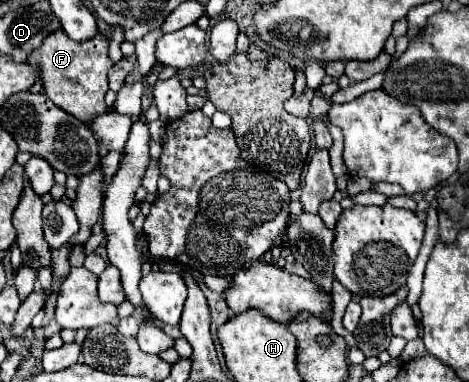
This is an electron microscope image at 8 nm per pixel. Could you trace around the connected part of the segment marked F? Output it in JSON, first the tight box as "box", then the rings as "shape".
{"box":[30,30,114,124],"shape":[[[58,30],[46,38],[44,46],[30,54],[30,64],[40,70],[44,94],[80,122],[90,124],[96,116],[108,110],[104,102],[108,92],[106,76],[114,62],[108,56],[108,38],[104,34],[98,34],[98,38],[86,42],[74,42],[64,30]]]}

